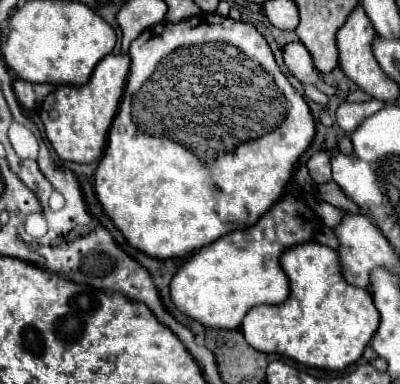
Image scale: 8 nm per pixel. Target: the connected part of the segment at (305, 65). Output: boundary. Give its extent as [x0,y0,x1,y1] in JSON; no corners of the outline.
[283,42,337,96]

